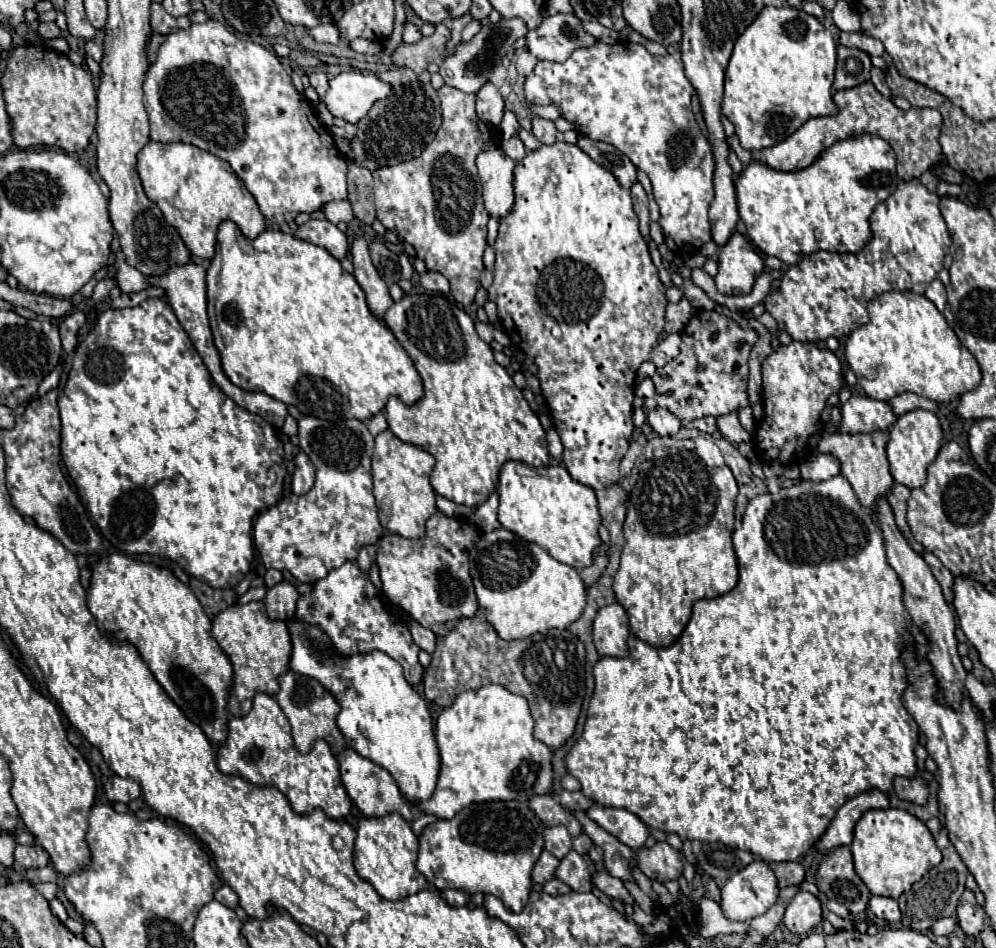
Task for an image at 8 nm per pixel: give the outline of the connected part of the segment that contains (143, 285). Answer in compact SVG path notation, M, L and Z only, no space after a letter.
M122 251L116 257L118 263L118 287L122 293L130 295L130 293L140 293L144 289L150 289L150 283L146 281L146 277L142 277L142 273L138 273L136 269L130 269L130 265L126 265Z

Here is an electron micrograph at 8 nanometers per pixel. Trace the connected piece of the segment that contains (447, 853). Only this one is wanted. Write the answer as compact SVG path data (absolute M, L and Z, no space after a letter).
M496 801L496 803L480 803L486 807L464 807L454 819L438 819L432 825L424 827L422 835L418 837L418 861L416 869L428 879L430 885L436 889L462 889L468 893L490 893L498 897L510 911L520 913L528 901L532 879L530 871L540 857L544 847L542 841L542 821L532 813L526 803L520 801Z

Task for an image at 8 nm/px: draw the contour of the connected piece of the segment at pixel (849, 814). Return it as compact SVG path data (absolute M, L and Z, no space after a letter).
M876 789L866 791L866 793L862 793L862 795L846 801L846 805L842 805L842 809L832 819L830 827L826 829L826 833L818 839L816 849L820 853L828 853L828 851L836 849L840 845L850 845L856 821L868 809L886 809L886 807L888 807L888 795L880 793Z

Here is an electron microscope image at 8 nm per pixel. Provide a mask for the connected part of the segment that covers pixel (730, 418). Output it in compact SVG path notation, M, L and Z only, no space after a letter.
M728 413L726 417L720 417L718 419L718 429L732 443L742 443L742 441L750 439L750 435L740 427L738 413Z

